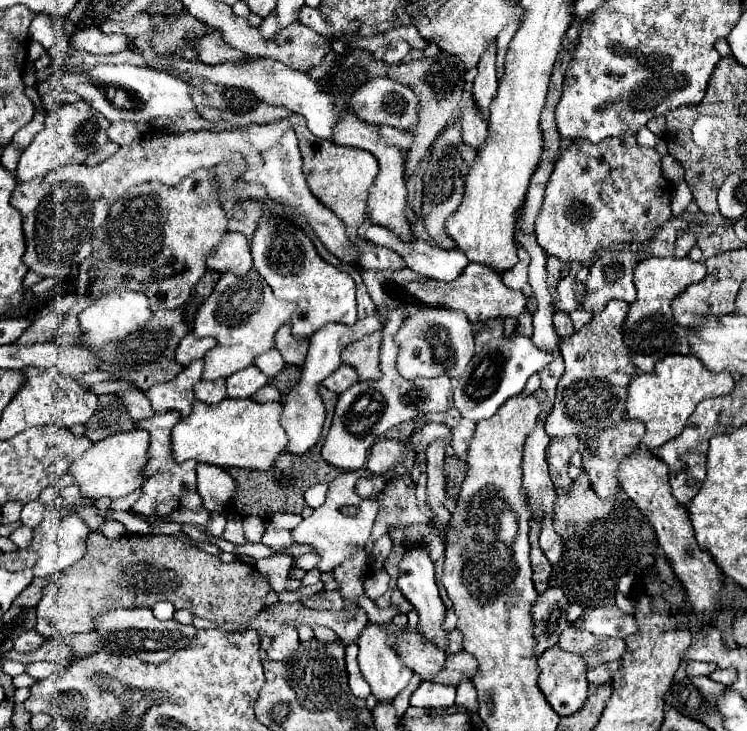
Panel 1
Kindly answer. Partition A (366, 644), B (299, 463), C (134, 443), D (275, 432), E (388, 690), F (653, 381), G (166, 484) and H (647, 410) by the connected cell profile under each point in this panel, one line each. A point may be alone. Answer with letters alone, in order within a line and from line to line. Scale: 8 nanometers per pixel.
A E
B
C
D
F H
G

